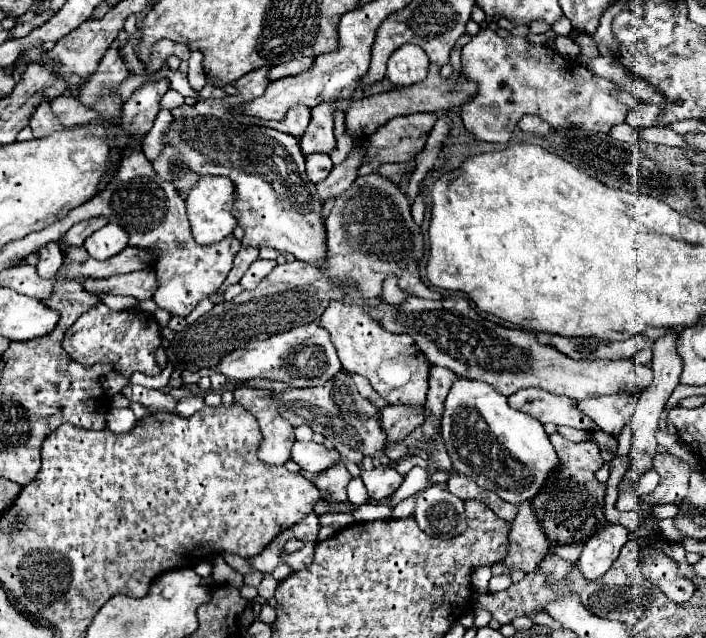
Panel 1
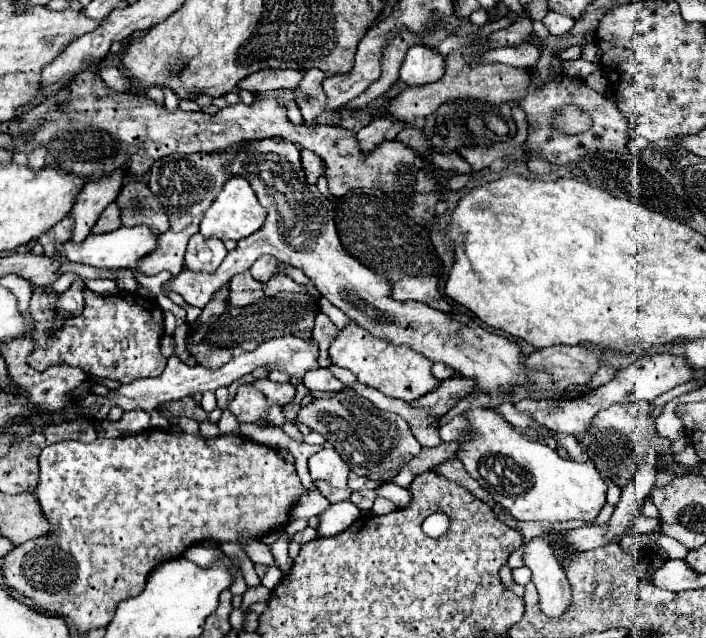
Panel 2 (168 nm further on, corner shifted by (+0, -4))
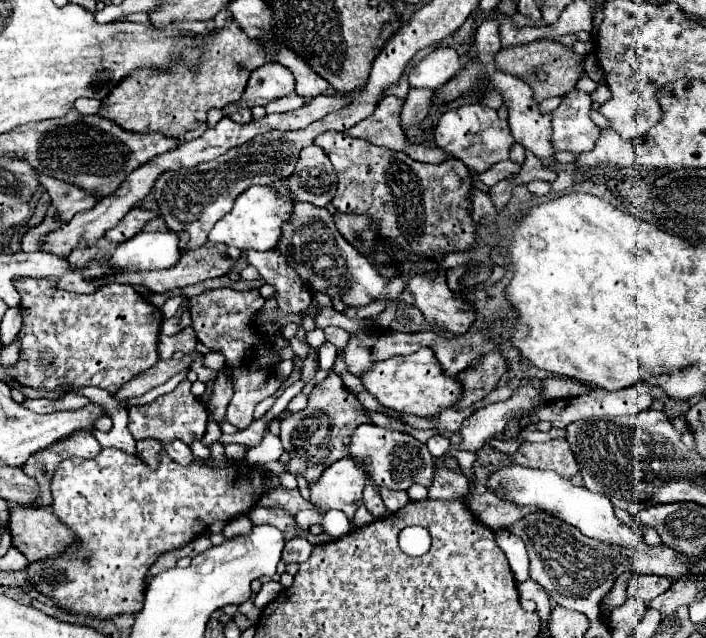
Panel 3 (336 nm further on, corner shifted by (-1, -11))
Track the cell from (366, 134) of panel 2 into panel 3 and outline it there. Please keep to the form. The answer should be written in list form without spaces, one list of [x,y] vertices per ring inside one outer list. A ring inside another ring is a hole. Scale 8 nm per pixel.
[[[410,88],[408,92],[408,98],[404,102],[404,108],[402,108],[402,126],[408,126],[408,124],[418,124],[422,122],[430,108],[432,108],[432,102],[434,100],[434,92],[432,90],[420,90],[420,88]]]

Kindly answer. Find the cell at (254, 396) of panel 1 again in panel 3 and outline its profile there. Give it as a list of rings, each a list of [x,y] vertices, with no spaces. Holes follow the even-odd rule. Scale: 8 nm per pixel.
[[[218,288],[204,292],[200,296],[192,296],[186,302],[186,308],[192,318],[192,328],[196,332],[196,338],[208,346],[214,352],[224,354],[226,366],[230,368],[232,382],[234,382],[234,396],[228,404],[226,420],[234,424],[238,430],[244,430],[252,422],[252,412],[258,402],[272,396],[280,388],[280,380],[276,376],[276,370],[270,368],[258,368],[254,370],[250,362],[254,362],[260,354],[264,354],[271,344],[260,334],[257,325],[252,321],[252,314],[262,308],[262,296],[258,290],[246,290],[236,292],[232,288]]]

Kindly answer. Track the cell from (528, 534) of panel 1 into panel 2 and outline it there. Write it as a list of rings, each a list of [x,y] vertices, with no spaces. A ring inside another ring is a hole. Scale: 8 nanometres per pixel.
[[[533,537],[523,547],[523,565],[531,569],[545,615],[559,617],[569,607],[569,581],[557,561],[553,547],[543,537]]]

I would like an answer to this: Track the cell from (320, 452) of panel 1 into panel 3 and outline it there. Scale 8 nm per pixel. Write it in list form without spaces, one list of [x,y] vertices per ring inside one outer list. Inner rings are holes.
[[[350,458],[334,462],[320,476],[318,484],[310,486],[312,504],[318,508],[342,510],[350,520],[350,530],[354,530],[354,512],[362,504],[362,492],[368,476]]]

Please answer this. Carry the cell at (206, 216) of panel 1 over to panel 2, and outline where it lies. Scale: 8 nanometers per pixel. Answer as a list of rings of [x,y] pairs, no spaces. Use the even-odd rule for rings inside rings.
[[[231,177],[221,193],[217,195],[217,199],[209,205],[209,209],[203,213],[203,221],[201,221],[201,229],[199,233],[207,239],[207,237],[221,237],[221,241],[227,239],[243,239],[249,233],[255,233],[265,221],[265,209],[259,205],[253,189],[249,187],[249,183],[243,177]]]

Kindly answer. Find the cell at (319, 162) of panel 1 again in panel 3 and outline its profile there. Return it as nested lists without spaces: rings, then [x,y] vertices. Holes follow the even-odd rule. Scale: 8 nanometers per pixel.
[[[318,146],[300,150],[296,170],[288,178],[288,190],[294,200],[326,206],[336,194],[336,172],[330,158]]]

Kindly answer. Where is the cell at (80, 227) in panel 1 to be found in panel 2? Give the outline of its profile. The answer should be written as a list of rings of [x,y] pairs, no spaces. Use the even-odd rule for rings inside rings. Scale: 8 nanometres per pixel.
[[[111,203],[111,205],[101,213],[101,217],[97,219],[97,223],[95,223],[95,227],[93,227],[93,233],[109,233],[109,231],[119,229],[119,225],[121,225],[121,219],[119,219],[119,213],[117,213],[117,205]]]

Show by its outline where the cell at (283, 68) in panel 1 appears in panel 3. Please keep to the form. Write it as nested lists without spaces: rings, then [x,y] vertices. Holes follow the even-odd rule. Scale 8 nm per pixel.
[[[268,62],[262,68],[254,70],[244,96],[240,98],[240,102],[236,102],[234,106],[224,108],[224,116],[230,116],[234,110],[238,108],[254,108],[254,106],[266,106],[272,100],[278,100],[282,96],[286,96],[288,92],[294,90],[294,76],[292,72],[278,64],[278,62]]]

